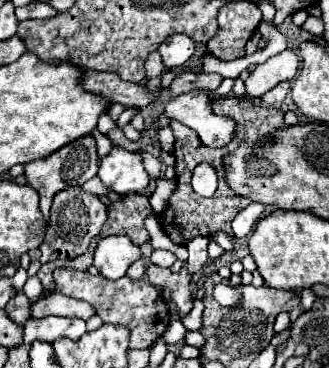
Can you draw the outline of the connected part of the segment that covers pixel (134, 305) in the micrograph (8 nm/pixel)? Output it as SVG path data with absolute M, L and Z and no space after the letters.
M55 269L53 279L55 279L55 289L59 293L91 303L97 309L97 315L103 319L103 323L129 325L131 349L149 349L165 333L169 325L167 303L161 297L159 289L155 289L149 281L143 281L143 279L133 281L129 277L109 281L101 275L79 273L79 271L69 271L69 269Z

